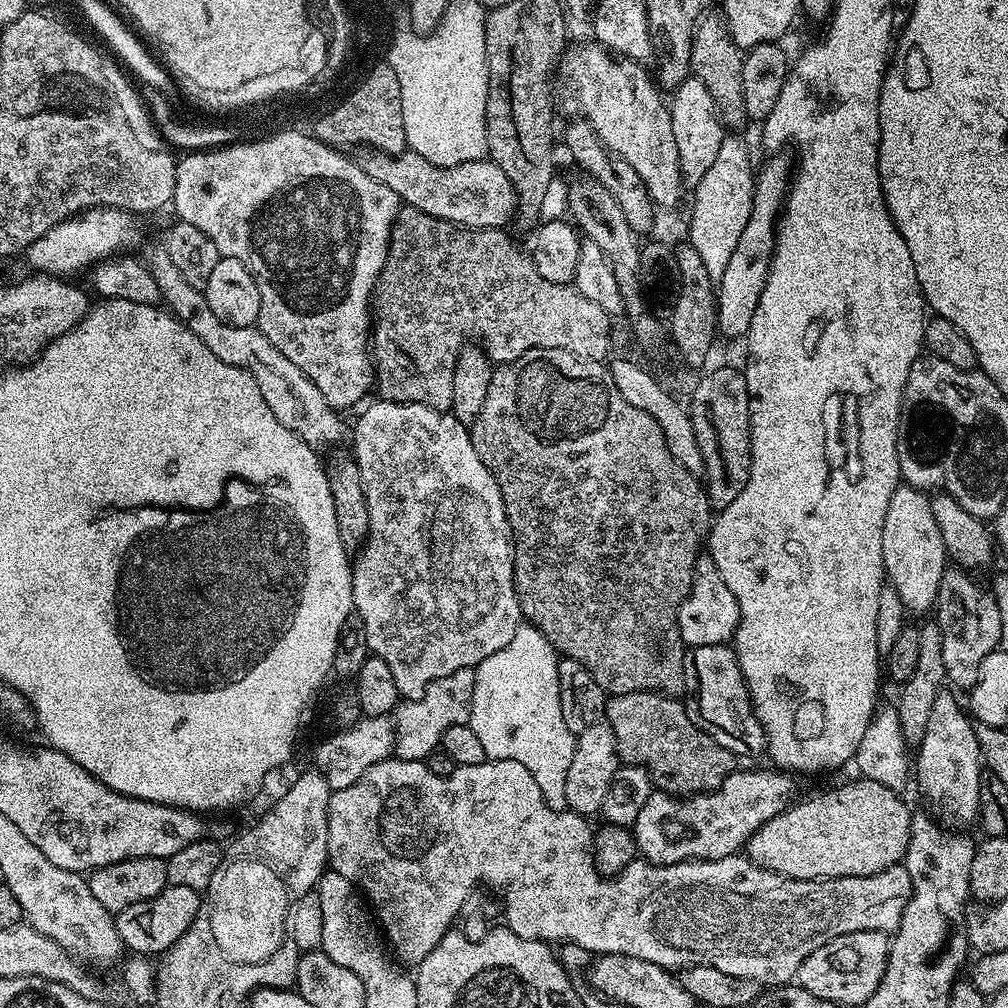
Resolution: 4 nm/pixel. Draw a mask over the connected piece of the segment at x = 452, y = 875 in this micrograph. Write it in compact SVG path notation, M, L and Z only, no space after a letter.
M389 758L370 766L370 770L366 770L366 774L362 774L362 778L358 778L358 782L354 782L354 786L346 786L333 791L328 803L328 862L331 871L358 886L359 891L366 897L383 935L390 941L390 948L395 959L404 966L409 966L408 964L419 966L426 958L426 954L430 954L430 950L434 950L434 946L438 946L440 939L455 925L452 923L455 922L456 915L458 915L457 920L461 915L460 907L463 906L464 899L471 894L472 887L479 880L485 880L488 884L501 884L504 887L502 916L504 912L505 918L508 919L505 920L506 927L514 934L527 940L545 942L556 940L555 942L560 944L577 944L590 954L609 956L616 952L620 956L642 958L646 962L654 962L669 970L683 970L692 964L705 964L706 966L714 966L714 970L734 974L738 978L750 978L761 986L787 985L795 977L802 962L806 962L806 958L810 954L814 954L814 950L818 950L818 946L839 936L855 932L895 933L900 924L900 916L904 913L904 907L908 904L912 893L910 874L904 868L903 863L895 864L878 874L870 874L869 876L843 876L833 880L795 880L789 876L780 876L776 872L759 868L744 854L727 856L717 860L687 860L677 864L652 864L648 860L637 858L630 862L630 866L626 866L615 876L601 876L596 870L594 828L593 825L588 824L591 823L585 817L578 815L577 812L549 806L546 798L542 798L542 790L538 790L538 782L534 782L534 774L530 774L530 770L526 770L526 766L522 766L522 762L487 759L483 764L458 766L454 770L454 774L449 776L436 776L428 769L427 763L423 760Z

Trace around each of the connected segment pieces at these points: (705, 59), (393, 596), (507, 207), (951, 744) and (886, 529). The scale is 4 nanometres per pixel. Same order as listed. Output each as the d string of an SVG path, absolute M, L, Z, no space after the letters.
M708 14L696 25L696 33L692 39L692 49L690 50L690 62L688 67L691 75L706 86L706 91L710 93L710 98L714 98L714 106L718 110L721 122L725 129L740 130L743 124L749 123L746 114L746 102L742 95L742 66L744 65L744 52L730 38L728 27L724 25L723 19L719 15Z
M377 399L377 404L372 404L360 417L356 420L356 429L351 429L350 444L352 440L352 448L350 452L356 459L356 465L360 471L362 478L362 486L366 494L366 510L370 512L370 526L368 527L368 536L364 539L364 546L358 553L358 559L352 564L352 606L354 611L362 618L362 626L366 626L366 642L368 643L368 651L373 656L382 658L386 662L386 666L390 666L391 672L394 674L394 682L398 686L401 697L404 700L417 700L422 698L422 694L433 684L438 678L446 678L446 674L454 674L454 670L462 670L463 668L475 669L477 664L481 664L486 658L490 658L490 654L494 654L494 650L502 650L502 646L506 646L506 642L510 642L510 638L514 638L514 630L518 630L518 626L522 622L520 615L520 603L516 597L514 590L514 545L512 543L512 531L508 525L506 518L506 510L502 502L502 494L498 490L498 482L494 482L494 474L490 474L490 470L486 470L486 466L482 462L482 458L478 458L478 450L474 450L474 442L472 441L472 433L461 420L456 419L451 411L439 412L430 406L422 406L421 404L399 404L393 400Z
M375 150L361 152L364 153L355 157L356 165L362 170L366 170L366 174L370 174L370 178L390 186L390 190L394 190L394 194L398 194L400 201L407 207L422 210L434 218L442 218L451 224L461 224L463 228L479 230L481 228L504 228L511 220L513 223L514 217L517 215L518 201L514 186L510 182L510 178L506 178L504 171L491 158L471 160L462 162L458 166L443 168L434 166L434 162L426 162L426 158L422 158L422 154L411 150L402 151L397 156Z
M942 690L938 698L934 698L930 719L926 722L926 734L914 752L914 780L920 783L925 798L932 803L931 811L941 821L953 820L956 823L953 825L964 826L960 824L968 824L971 820L973 823L980 815L978 782L982 761L973 721L965 705L956 701L955 695L955 691Z
M901 483L894 490L890 506L886 506L886 522L882 522L882 562L887 583L896 588L905 613L931 613L938 594L938 582L942 582L942 574L949 559L948 551L944 549L942 542L942 530L938 522L934 522L931 499L921 489Z

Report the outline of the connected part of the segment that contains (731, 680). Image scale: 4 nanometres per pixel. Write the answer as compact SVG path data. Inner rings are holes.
M728 644L688 648L684 654L684 686L696 699L696 704L687 705L690 718L703 732L710 734L718 746L726 746L737 758L765 755L768 736L752 707L736 653Z

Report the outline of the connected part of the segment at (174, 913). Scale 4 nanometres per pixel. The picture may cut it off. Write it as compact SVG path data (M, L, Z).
M169 884L162 894L154 894L154 898L146 898L146 902L134 902L134 906L126 906L126 910L115 913L116 929L125 949L132 954L163 954L167 952L186 930L194 923L202 912L201 893L190 890L190 886L174 886Z

